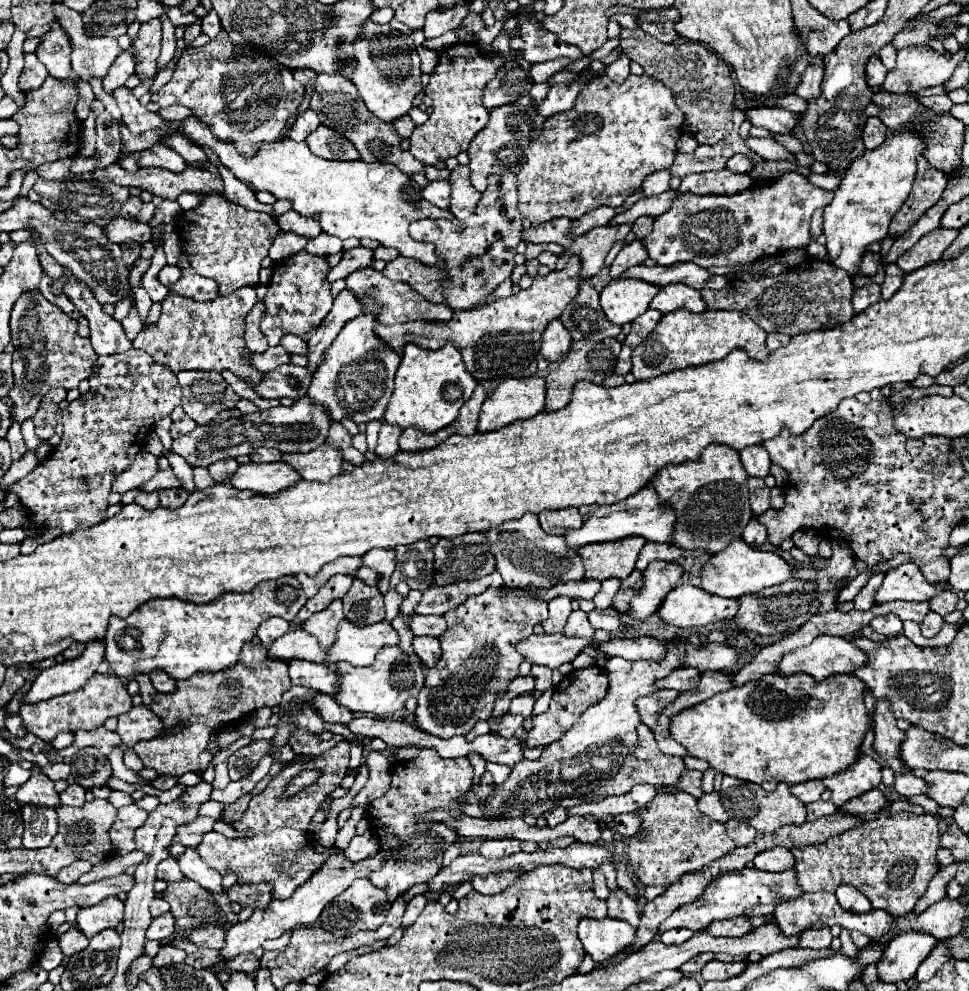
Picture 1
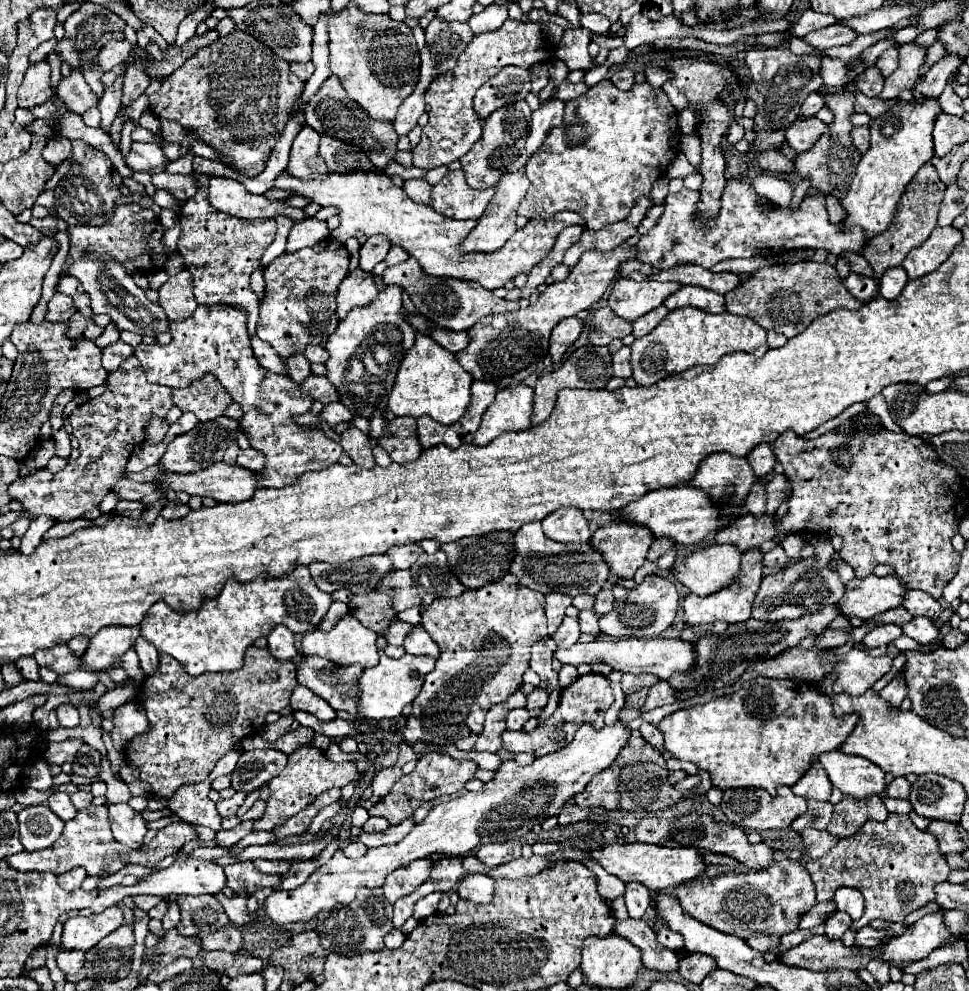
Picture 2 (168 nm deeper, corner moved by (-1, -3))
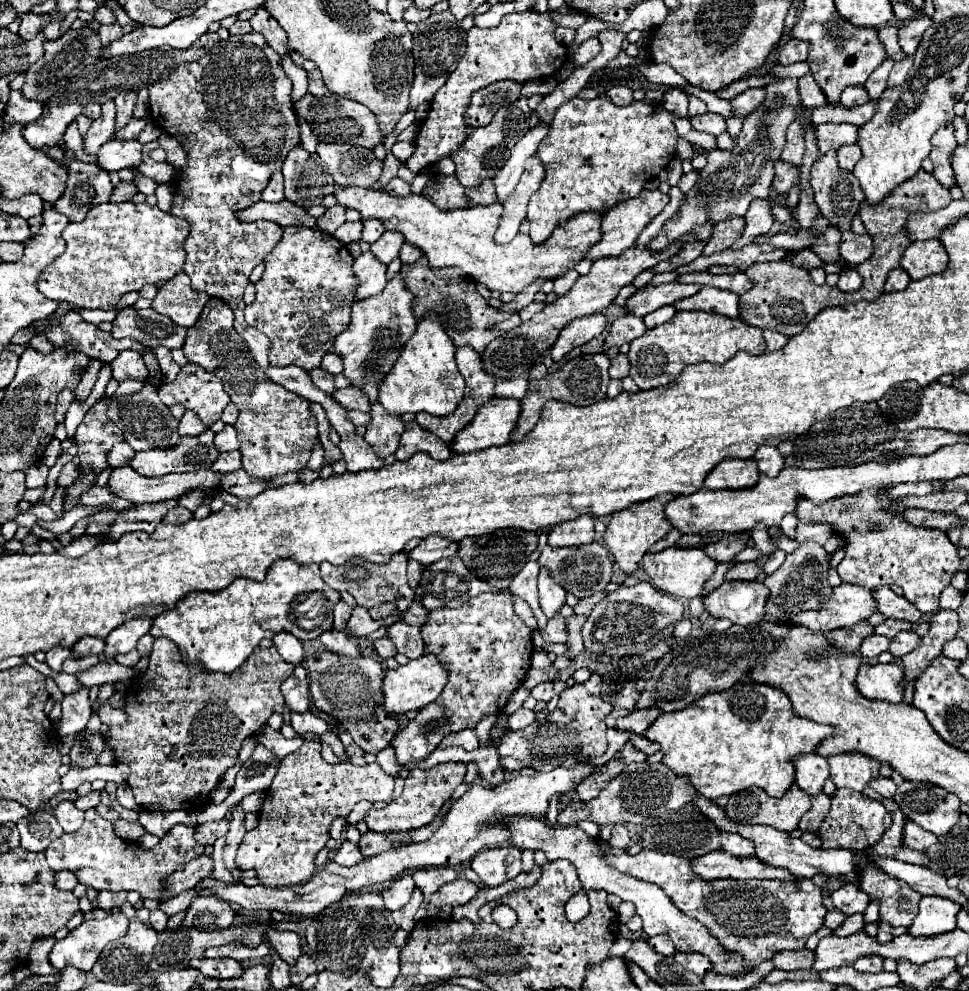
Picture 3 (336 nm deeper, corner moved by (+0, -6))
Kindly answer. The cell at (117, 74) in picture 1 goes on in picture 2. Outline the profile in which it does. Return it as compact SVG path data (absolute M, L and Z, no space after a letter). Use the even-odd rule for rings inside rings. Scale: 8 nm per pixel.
M115 81L115 85L107 87L103 97L99 99L99 105L97 105L97 109L101 111L101 125L99 127L105 133L111 131L111 125L117 117L119 107L121 107L121 85L123 85L123 81Z

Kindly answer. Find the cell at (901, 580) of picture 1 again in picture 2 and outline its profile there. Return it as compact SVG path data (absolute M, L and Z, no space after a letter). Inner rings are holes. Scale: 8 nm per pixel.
M869 575L865 579L851 579L845 585L845 595L837 607L845 617L871 619L887 609L899 607L903 593L907 593L907 589L897 581L895 575Z

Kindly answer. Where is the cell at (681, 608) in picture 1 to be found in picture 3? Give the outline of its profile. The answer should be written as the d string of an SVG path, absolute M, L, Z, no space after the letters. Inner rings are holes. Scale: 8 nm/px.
M726 580L704 596L704 610L714 618L728 618L732 624L748 626L764 618L768 588L756 580Z

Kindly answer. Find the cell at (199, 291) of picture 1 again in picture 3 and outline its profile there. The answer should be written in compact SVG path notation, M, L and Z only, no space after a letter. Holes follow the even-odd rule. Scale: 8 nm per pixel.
M178 272L158 290L152 308L164 316L170 316L174 324L190 328L198 320L208 300L210 298L206 294L198 294L190 288L188 274Z

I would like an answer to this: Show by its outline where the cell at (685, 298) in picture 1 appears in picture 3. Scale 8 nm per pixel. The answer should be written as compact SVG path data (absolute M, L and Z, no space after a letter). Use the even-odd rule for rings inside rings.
M704 286L694 296L678 300L674 308L676 310L704 310L704 312L722 314L728 318L738 318L738 296L728 290Z

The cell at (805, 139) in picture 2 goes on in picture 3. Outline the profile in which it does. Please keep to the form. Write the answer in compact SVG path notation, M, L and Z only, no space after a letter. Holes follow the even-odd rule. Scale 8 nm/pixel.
M820 124L816 128L816 146L822 154L838 150L842 144L852 144L858 138L858 126L854 124Z

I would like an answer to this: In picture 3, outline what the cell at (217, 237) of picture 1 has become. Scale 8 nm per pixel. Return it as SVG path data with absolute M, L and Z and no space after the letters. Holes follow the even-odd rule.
M248 32L248 34L240 34L240 36L230 36L228 40L222 40L220 44L216 44L216 48L212 48L208 52L208 56L202 56L200 60L194 60L194 62L186 62L186 64L180 64L170 78L166 80L160 80L156 84L150 86L150 118L156 126L160 126L164 132L168 132L170 136L174 136L182 148L186 150L188 154L188 166L182 168L180 172L176 172L176 180L174 180L174 202L172 202L172 208L170 208L170 214L178 216L178 218L184 218L188 224L190 224L190 234L188 234L188 240L184 242L184 250L186 250L186 262L184 262L184 272L190 276L192 280L192 288L196 292L204 292L208 294L210 298L218 298L218 300L224 300L234 316L236 316L236 332L246 340L250 352L254 354L254 360L258 362L260 368L268 368L268 338L264 334L260 334L256 328L248 326L244 322L244 300L242 300L242 294L244 294L244 288L248 284L248 276L252 272L252 268L262 262L270 252L272 248L276 246L276 242L282 238L282 228L278 224L270 221L256 221L253 223L242 223L236 220L234 216L234 210L238 208L246 208L250 206L252 202L258 202L260 200L260 192L266 188L268 180L270 180L270 174L278 168L282 168L282 162L286 158L286 154L290 152L292 146L296 146L300 142L300 132L298 132L298 124L296 124L296 114L294 114L294 106L290 102L290 92L292 92L292 80L286 76L286 72L282 70L282 58L266 44L264 36L262 34L256 34L256 32Z

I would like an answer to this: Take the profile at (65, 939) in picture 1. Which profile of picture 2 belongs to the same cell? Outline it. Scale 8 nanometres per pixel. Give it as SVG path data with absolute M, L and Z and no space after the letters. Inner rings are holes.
M71 951L71 953L59 953L57 965L65 975L75 975L85 963L85 953L81 951Z

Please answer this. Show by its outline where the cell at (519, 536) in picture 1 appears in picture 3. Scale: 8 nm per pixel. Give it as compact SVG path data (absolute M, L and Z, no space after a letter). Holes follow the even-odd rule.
M598 542L582 544L582 546L576 546L576 548L544 546L544 550L540 552L540 558L538 558L538 564L548 568L550 576L566 592L574 594L576 598L586 598L586 596L592 596L596 592L602 592L606 588L606 584L610 582L610 578L612 578L612 566L614 566L612 560L610 560L608 550Z

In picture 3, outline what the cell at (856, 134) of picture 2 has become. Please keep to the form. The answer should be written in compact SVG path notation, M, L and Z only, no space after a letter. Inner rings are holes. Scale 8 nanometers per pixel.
M844 144L844 148L838 150L838 164L842 170L852 170L860 158L862 150L858 144Z

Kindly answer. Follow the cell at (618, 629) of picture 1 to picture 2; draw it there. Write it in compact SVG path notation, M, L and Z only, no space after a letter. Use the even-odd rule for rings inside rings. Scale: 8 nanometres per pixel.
M579 611L577 619L579 619L579 625L581 625L581 633L587 633L587 635L599 635L599 629L597 629L599 615L597 615L595 611Z

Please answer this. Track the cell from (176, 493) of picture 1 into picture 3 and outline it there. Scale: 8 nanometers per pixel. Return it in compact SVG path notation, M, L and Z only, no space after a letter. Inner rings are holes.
M180 506L172 508L172 510L164 516L164 522L166 522L166 524L184 524L184 522L188 522L188 520L192 520L192 512L186 510L186 508L180 508Z

